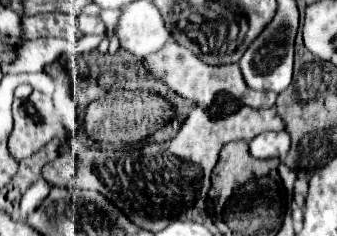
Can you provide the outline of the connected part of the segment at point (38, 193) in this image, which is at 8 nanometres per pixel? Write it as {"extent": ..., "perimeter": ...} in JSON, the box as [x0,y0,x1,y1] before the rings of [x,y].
{"extent":[20,178,52,220],"perimeter":[[[38,178],[34,184],[30,184],[30,188],[24,192],[24,196],[20,200],[20,218],[22,220],[26,220],[26,216],[38,206],[38,202],[42,202],[46,198],[50,188],[52,188],[52,184],[46,182],[44,178]]]}

